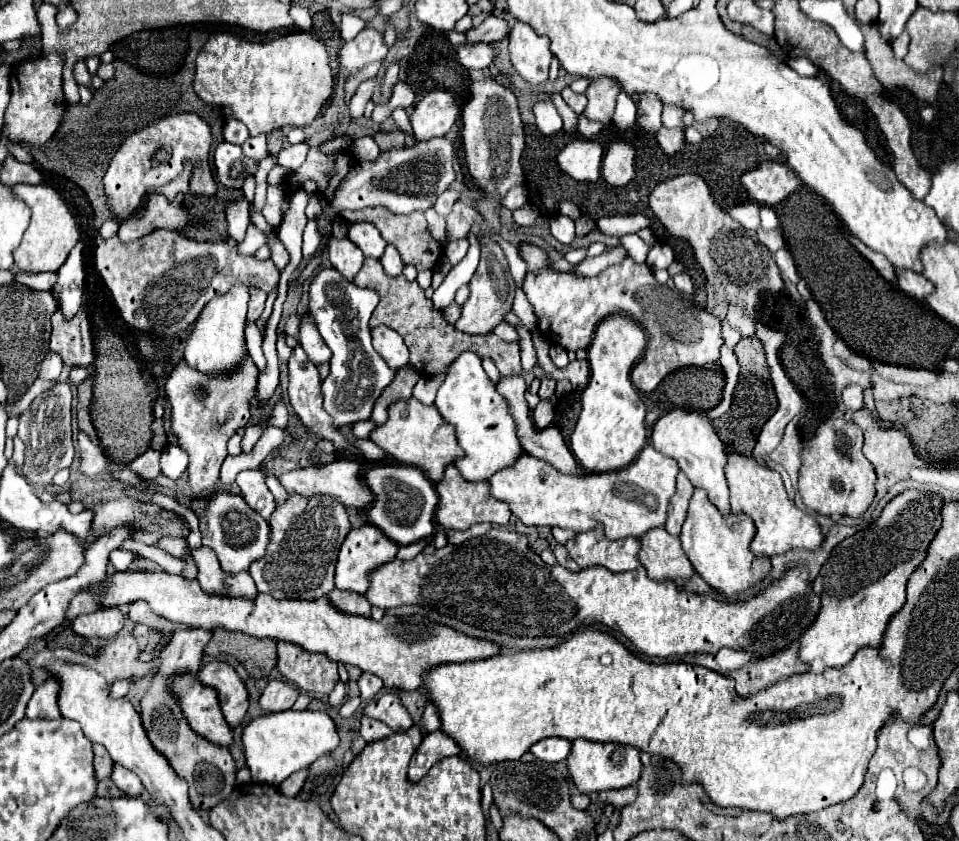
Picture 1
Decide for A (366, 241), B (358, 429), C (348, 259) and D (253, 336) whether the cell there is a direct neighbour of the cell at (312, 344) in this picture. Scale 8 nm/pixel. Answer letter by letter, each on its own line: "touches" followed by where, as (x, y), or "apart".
A: apart
B: apart
C: apart
D: apart

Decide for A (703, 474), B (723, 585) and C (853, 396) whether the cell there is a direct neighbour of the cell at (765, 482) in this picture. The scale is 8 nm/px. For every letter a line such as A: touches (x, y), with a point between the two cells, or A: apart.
A: touches (727, 483)
B: touches (753, 536)
C: apart

